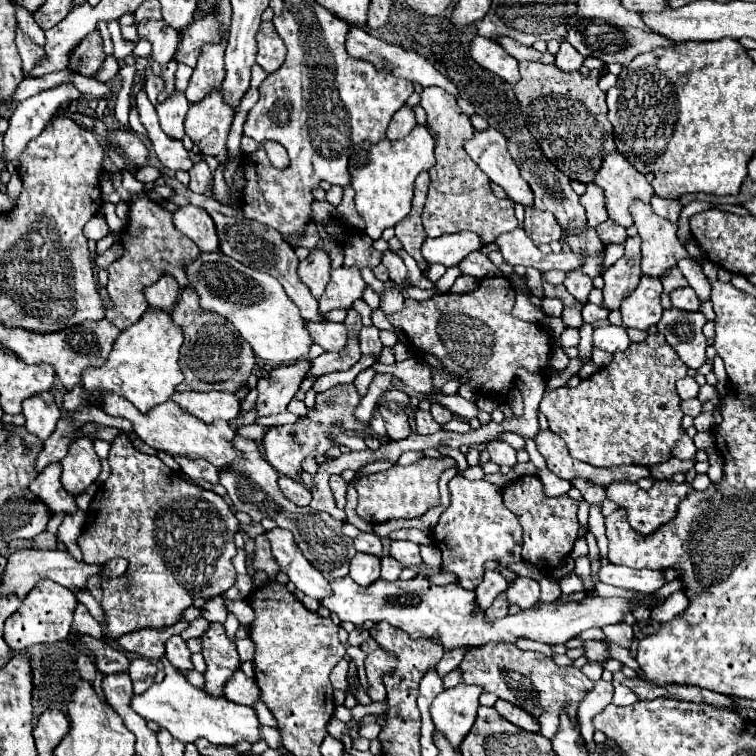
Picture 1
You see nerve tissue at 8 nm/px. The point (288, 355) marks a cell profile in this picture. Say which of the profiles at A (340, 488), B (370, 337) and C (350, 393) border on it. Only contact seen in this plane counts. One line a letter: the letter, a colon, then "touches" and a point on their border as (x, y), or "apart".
A: apart
B: apart
C: apart

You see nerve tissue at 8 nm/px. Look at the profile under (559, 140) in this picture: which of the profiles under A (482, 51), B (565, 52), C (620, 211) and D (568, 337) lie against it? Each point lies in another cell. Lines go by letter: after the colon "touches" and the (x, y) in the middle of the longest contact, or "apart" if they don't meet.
A: touches (519, 74)
B: touches (563, 69)
C: touches (601, 164)
D: apart

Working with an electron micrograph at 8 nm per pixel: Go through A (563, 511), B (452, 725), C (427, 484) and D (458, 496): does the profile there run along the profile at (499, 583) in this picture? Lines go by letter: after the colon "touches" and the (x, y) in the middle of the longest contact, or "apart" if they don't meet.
A: apart
B: apart
C: apart
D: touches (480, 581)

